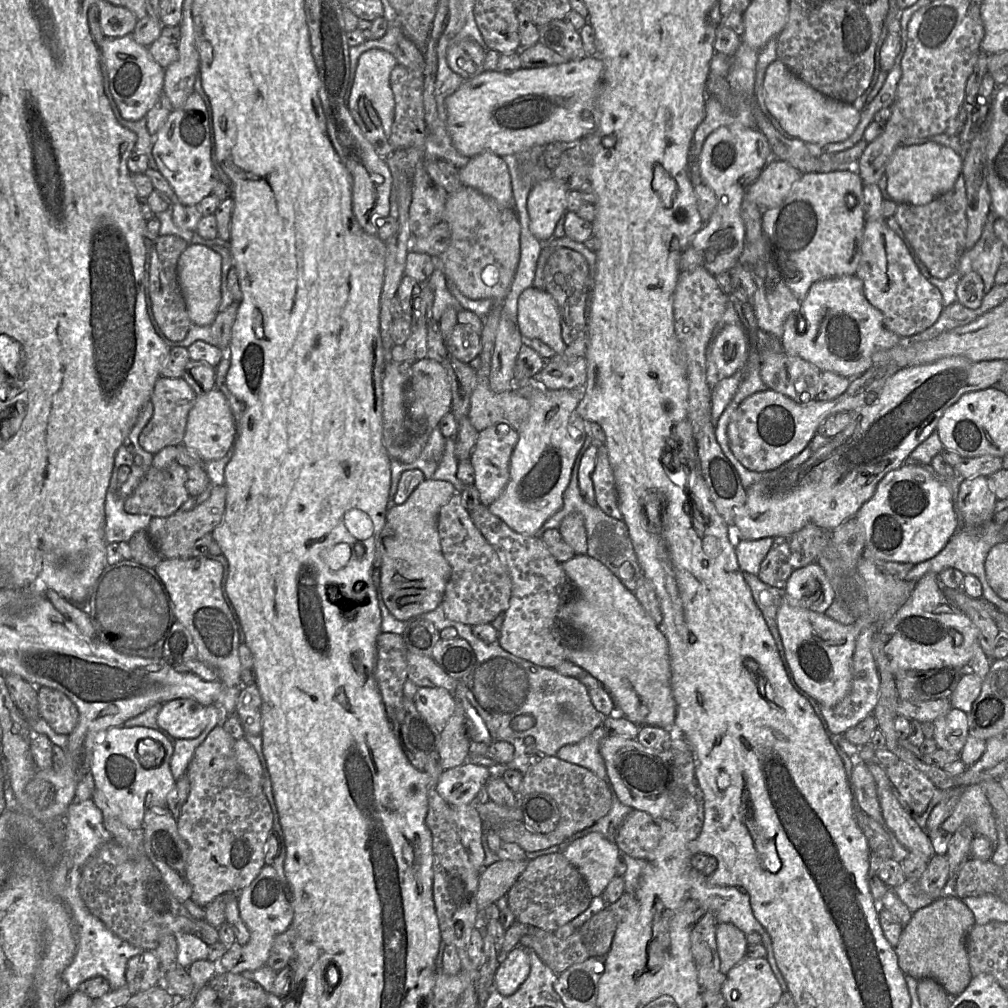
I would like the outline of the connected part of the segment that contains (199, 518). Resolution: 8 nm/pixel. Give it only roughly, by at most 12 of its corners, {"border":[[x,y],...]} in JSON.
{"border":[[226,487],[200,505],[152,517],[146,529],[163,559],[191,557],[221,523]]}

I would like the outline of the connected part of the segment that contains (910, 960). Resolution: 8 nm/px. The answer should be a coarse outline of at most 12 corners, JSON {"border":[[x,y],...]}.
{"border":[[953,893],[914,912],[895,948],[904,975],[952,998],[972,978],[974,915]]}

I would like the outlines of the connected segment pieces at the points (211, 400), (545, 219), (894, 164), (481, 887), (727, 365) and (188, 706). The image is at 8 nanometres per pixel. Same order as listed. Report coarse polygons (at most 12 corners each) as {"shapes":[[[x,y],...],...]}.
{"shapes":[[[217,388],[197,395],[182,444],[219,460],[236,439],[236,421]],[[551,177],[527,201],[530,231],[554,238],[569,189]],[[898,146],[885,175],[896,203],[928,204],[962,173],[953,149]],[[530,860],[483,868],[476,892],[482,912],[505,896]],[[741,326],[719,333],[712,356],[720,377],[745,367],[750,340]],[[190,698],[163,703],[158,725],[176,740],[196,738],[206,707]]]}

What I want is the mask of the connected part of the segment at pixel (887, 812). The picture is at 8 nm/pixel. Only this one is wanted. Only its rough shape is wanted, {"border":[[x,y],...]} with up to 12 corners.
{"border":[[866,763],[885,826],[909,853],[934,849],[895,797],[879,764]]}

